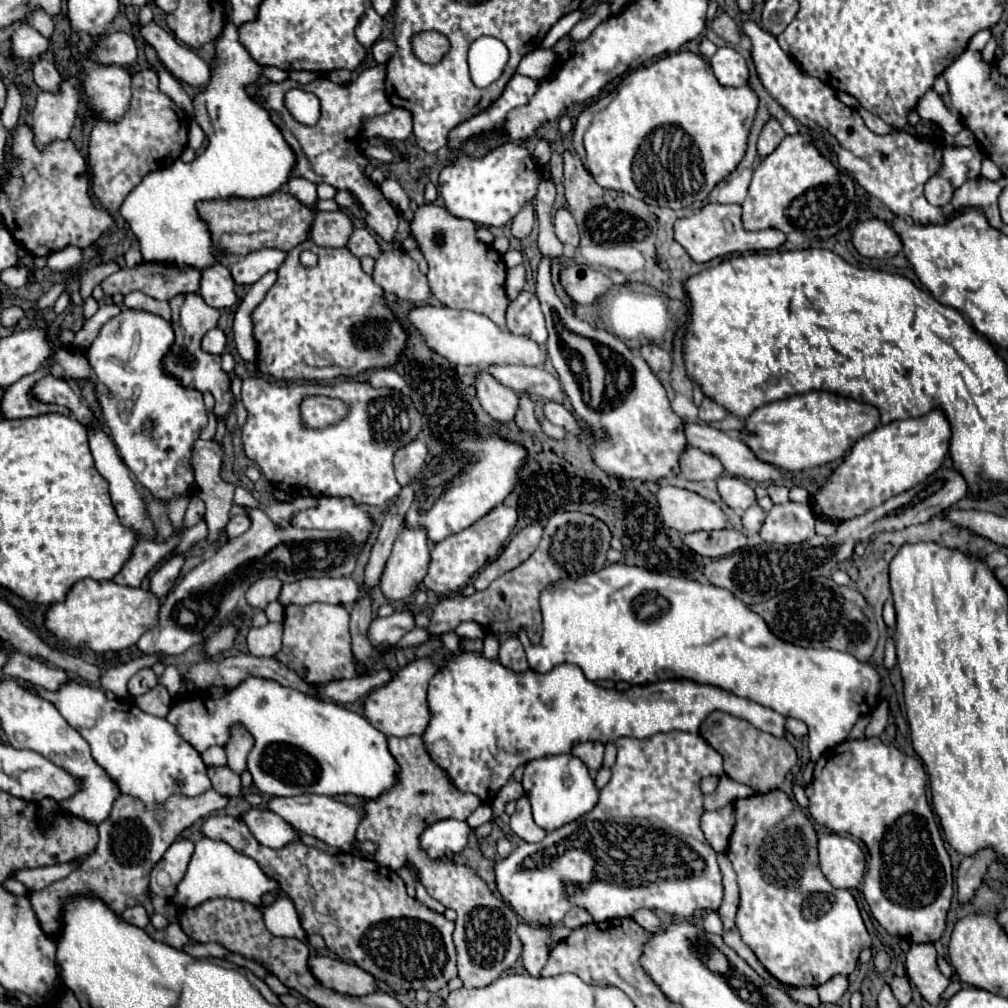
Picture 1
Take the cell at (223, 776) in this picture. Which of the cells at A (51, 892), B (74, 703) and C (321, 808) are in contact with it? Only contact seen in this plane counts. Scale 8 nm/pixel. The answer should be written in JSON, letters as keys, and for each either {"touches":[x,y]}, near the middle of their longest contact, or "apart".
{"A":{"touches":[219,793]},"B":{"touches":[208,777]},"C":"apart"}

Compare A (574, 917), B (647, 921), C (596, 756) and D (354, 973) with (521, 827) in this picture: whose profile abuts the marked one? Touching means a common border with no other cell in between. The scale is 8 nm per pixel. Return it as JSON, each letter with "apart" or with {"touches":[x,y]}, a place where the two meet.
{"A":"apart","B":"apart","C":"apart","D":"apart"}

